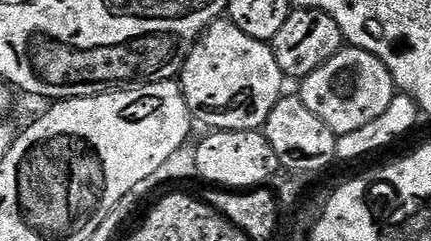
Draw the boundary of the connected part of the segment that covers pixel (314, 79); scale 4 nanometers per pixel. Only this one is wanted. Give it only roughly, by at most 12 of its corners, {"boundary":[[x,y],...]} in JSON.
{"boundary":[[343,46],[301,80],[300,98],[339,136],[396,94],[372,53]]}

